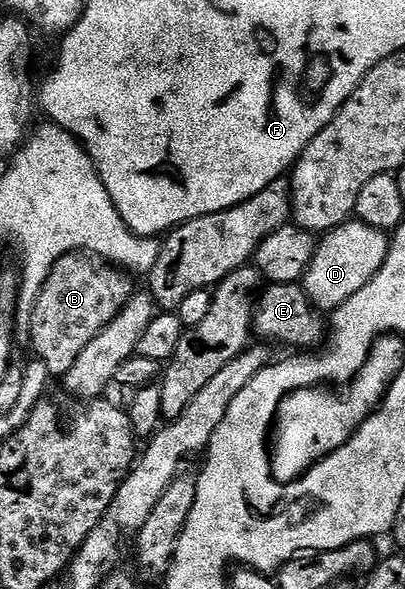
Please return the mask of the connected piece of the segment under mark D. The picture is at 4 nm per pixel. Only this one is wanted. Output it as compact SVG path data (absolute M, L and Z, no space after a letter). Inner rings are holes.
M352 219L322 234L315 246L315 254L303 276L302 286L312 305L320 311L334 311L344 305L385 263L389 237L384 230L369 227L365 222Z

